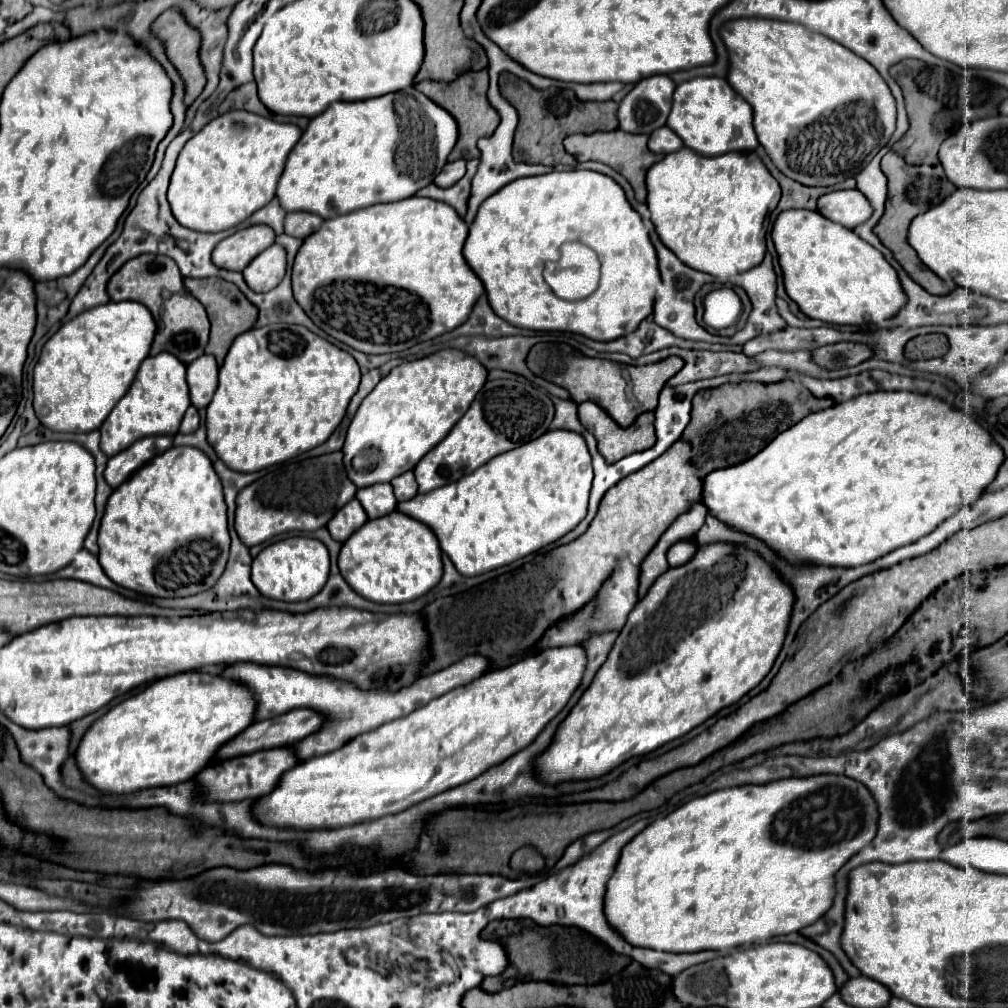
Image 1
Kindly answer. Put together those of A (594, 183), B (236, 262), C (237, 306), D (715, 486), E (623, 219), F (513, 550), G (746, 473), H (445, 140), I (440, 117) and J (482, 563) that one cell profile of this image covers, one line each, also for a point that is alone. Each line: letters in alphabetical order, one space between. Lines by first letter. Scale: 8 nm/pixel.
A E
B
C
D G
F J
H I

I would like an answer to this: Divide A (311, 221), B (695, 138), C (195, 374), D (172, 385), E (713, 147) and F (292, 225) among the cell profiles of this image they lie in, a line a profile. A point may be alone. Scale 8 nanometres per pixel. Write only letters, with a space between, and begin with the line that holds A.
A F
B E
C
D

